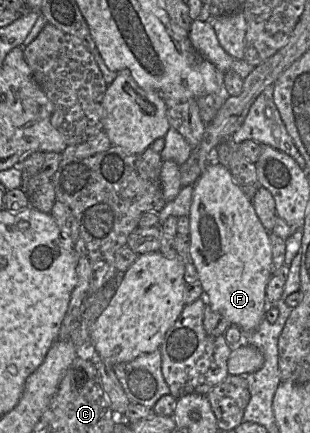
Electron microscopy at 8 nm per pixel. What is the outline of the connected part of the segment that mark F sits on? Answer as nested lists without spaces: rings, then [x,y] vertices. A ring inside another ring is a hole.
[[[219,162],[206,165],[193,185],[193,197],[189,213],[190,258],[194,264],[203,288],[204,303],[223,315],[231,324],[244,331],[257,329],[265,318],[266,288],[272,276],[272,252],[269,232],[256,215],[252,201],[241,190],[228,167]]]

